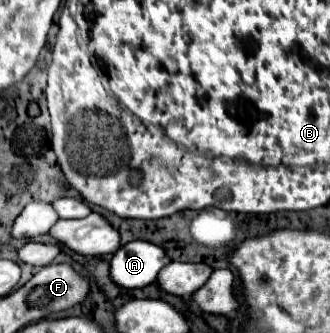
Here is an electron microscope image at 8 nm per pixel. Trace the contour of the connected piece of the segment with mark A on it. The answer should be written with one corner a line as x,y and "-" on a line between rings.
131,241
121,245
109,263
109,277
123,289
141,289
157,279
161,267
171,259
149,241

